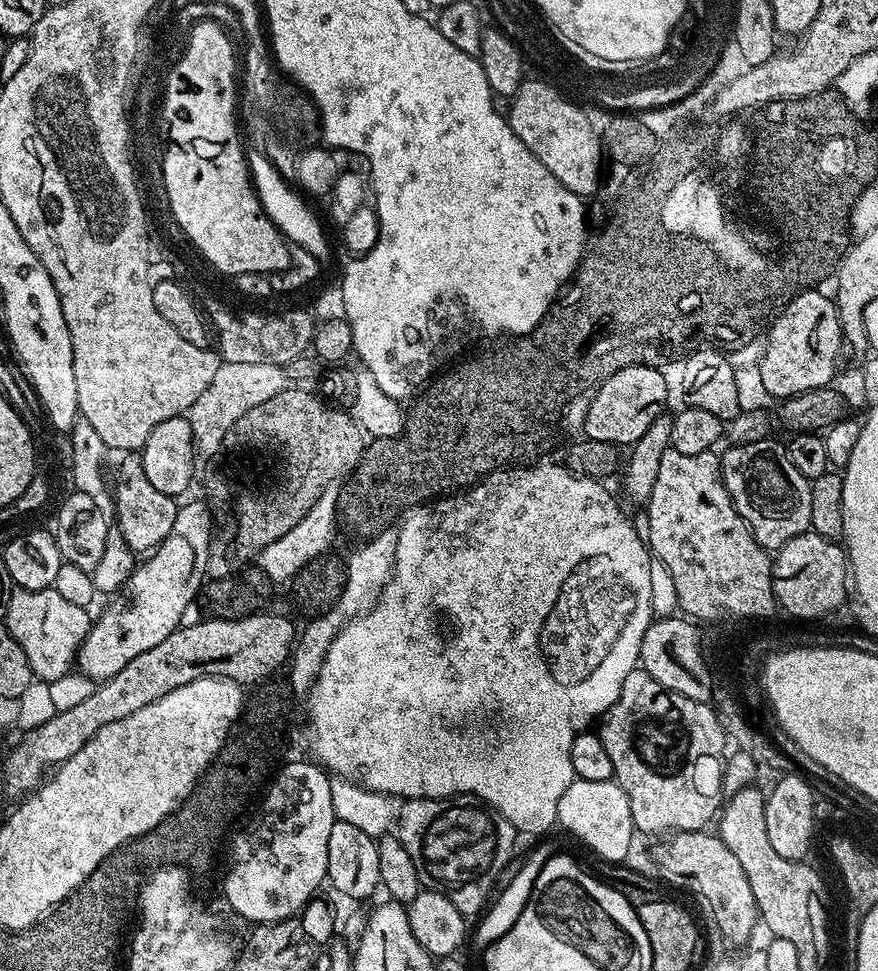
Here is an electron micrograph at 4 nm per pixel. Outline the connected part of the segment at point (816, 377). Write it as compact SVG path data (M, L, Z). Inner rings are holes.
M806 288L802 295L796 296L786 309L782 310L771 321L766 341L768 346L762 356L762 368L760 370L760 380L767 394L785 400L802 391L824 387L833 383L833 376L840 364L842 352L846 341L844 324L840 322L840 311L837 309L835 301L812 288Z

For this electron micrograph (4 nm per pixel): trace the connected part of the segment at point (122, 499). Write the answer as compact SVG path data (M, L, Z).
M128 454L121 460L124 461L121 462L120 469L116 472L116 516L114 512L114 520L115 523L116 520L120 523L117 524L118 530L122 534L122 538L127 542L128 547L137 554L148 554L155 550L170 534L176 520L178 504L173 497L162 494L162 490L154 487L150 482L150 478L146 478L144 461L139 455Z

